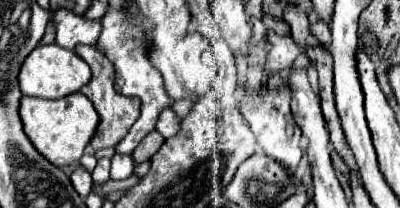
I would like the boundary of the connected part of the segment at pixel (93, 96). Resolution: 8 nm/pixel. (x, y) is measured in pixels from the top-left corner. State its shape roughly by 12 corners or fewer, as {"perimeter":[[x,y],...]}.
{"perimeter":[[95,47],[75,53],[91,67],[81,93],[101,123],[95,151],[115,147],[137,121],[141,101],[113,91],[113,67]]}

